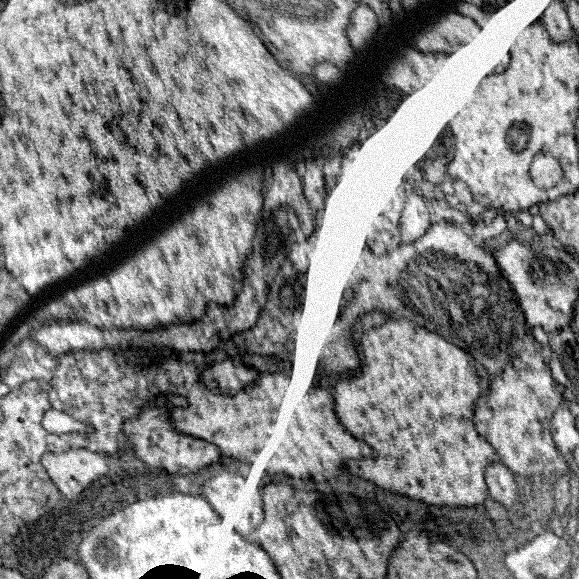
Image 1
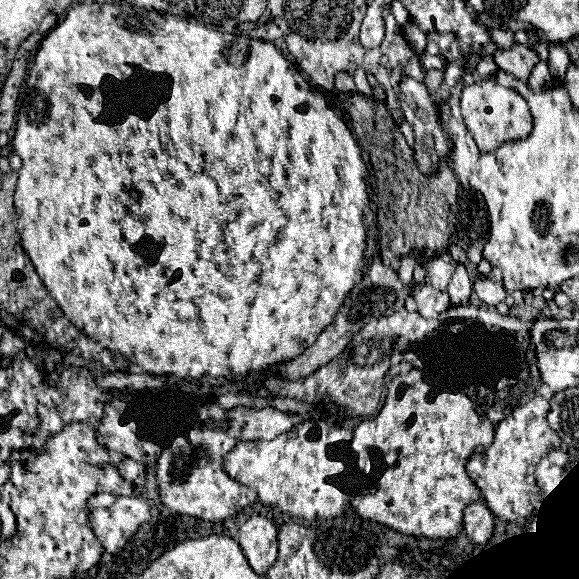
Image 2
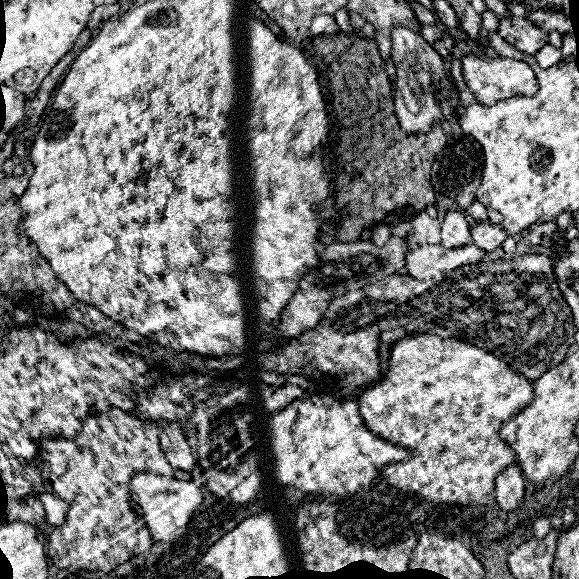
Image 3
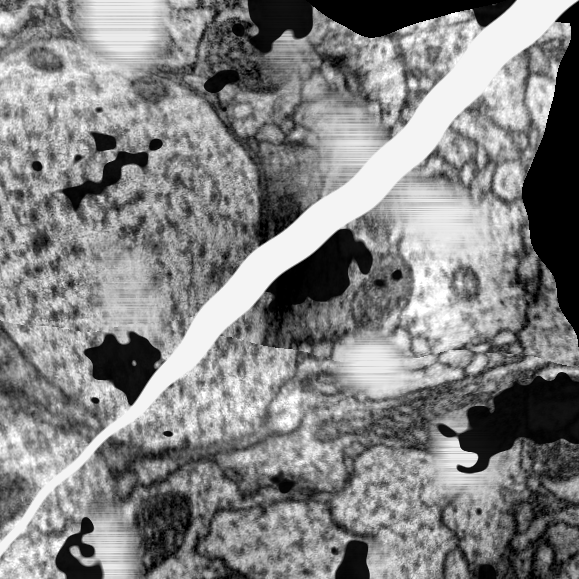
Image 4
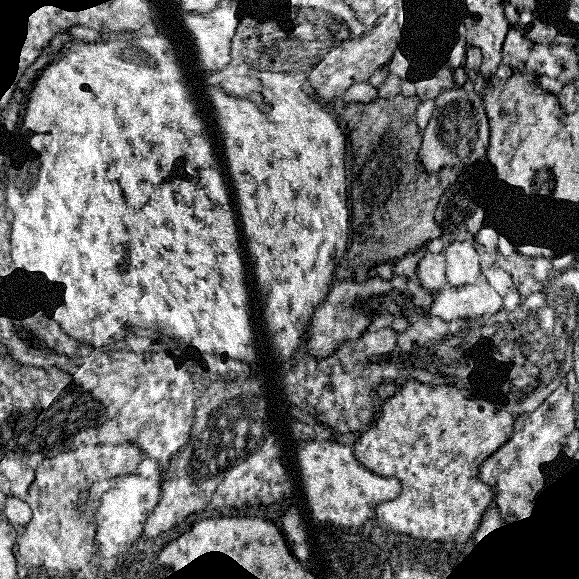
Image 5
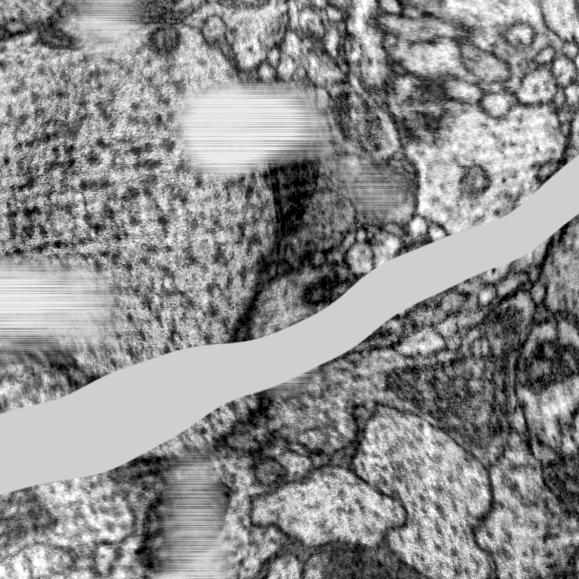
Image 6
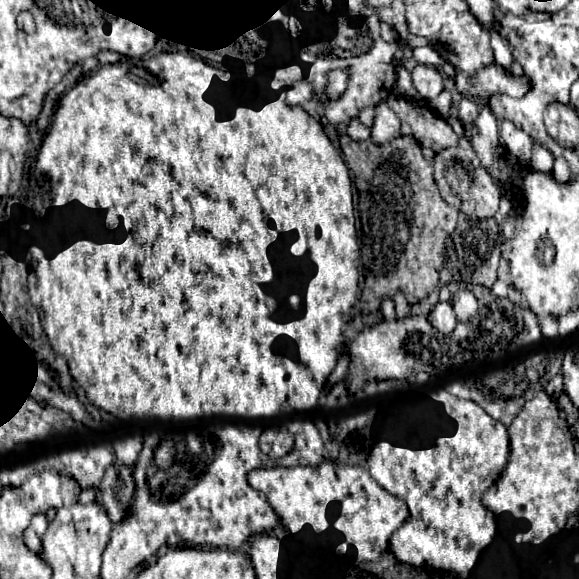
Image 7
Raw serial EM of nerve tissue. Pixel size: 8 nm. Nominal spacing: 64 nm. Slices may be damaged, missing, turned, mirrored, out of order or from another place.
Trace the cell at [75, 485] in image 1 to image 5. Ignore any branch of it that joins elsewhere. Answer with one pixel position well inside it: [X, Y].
[123, 505]

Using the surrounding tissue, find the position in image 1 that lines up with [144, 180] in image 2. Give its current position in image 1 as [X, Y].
[109, 160]

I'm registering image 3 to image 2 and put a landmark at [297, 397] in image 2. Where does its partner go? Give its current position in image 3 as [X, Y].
[283, 370]

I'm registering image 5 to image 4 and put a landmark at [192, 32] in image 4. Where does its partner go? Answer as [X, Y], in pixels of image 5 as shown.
[221, 32]

